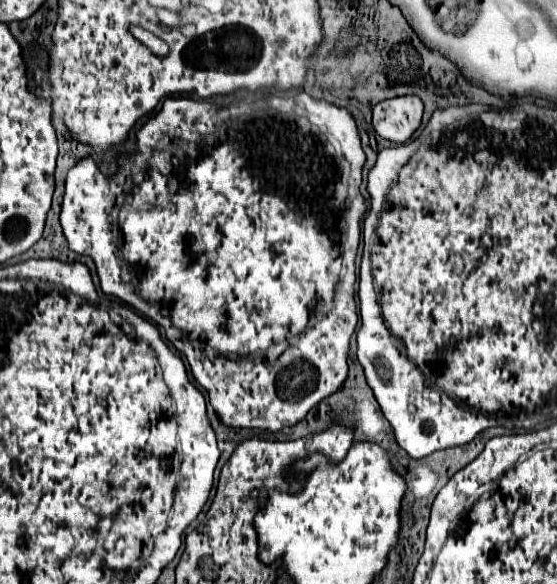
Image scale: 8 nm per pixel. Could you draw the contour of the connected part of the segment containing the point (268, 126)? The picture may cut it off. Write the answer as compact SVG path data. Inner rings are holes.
M305 91L291 95L291 97L247 95L231 105L223 105L221 109L214 103L204 100L194 101L186 97L167 97L161 111L154 113L143 125L143 129L137 131L136 138L137 152L129 157L125 154L118 157L119 168L113 177L105 177L99 171L93 157L83 157L77 161L77 165L73 165L69 169L67 179L65 179L61 215L59 215L69 249L79 255L87 255L95 261L99 285L105 295L113 295L113 297L119 297L121 301L127 301L133 309L137 309L149 321L155 321L155 325L159 325L165 331L167 339L177 347L177 351L185 353L185 357L191 365L193 377L197 379L197 383L203 389L207 389L209 403L215 409L215 413L223 425L265 429L265 431L281 431L283 427L293 427L315 405L319 405L319 401L323 401L325 397L339 391L349 375L347 353L349 353L351 335L357 325L357 307L355 307L355 293L353 293L355 257L357 257L359 233L361 233L359 223L361 223L363 215L367 213L365 197L359 191L361 179L363 179L361 171L365 165L365 153L361 149L361 139L359 139L359 131L357 131L353 115L345 107L337 107L325 99L315 99L315 97L307 95ZM133 163L139 171L131 175L131 183L133 183L131 193L123 195L125 201L119 211L119 229L121 229L123 239L121 239L119 253L117 253L117 247L113 245L111 217L107 215L107 209L115 207L117 195L123 193L123 183L125 183L125 179L130 178L129 167ZM123 261L127 263L129 273L131 273L129 283L123 283L123 279L121 279ZM339 281L343 281L343 285L345 285L345 301L335 301L335 291L337 291ZM327 294L330 294L330 298L327 300L330 302L333 300L331 311L321 321L315 321L313 325L309 325L309 317L313 315L313 311L320 310L326 304Z

